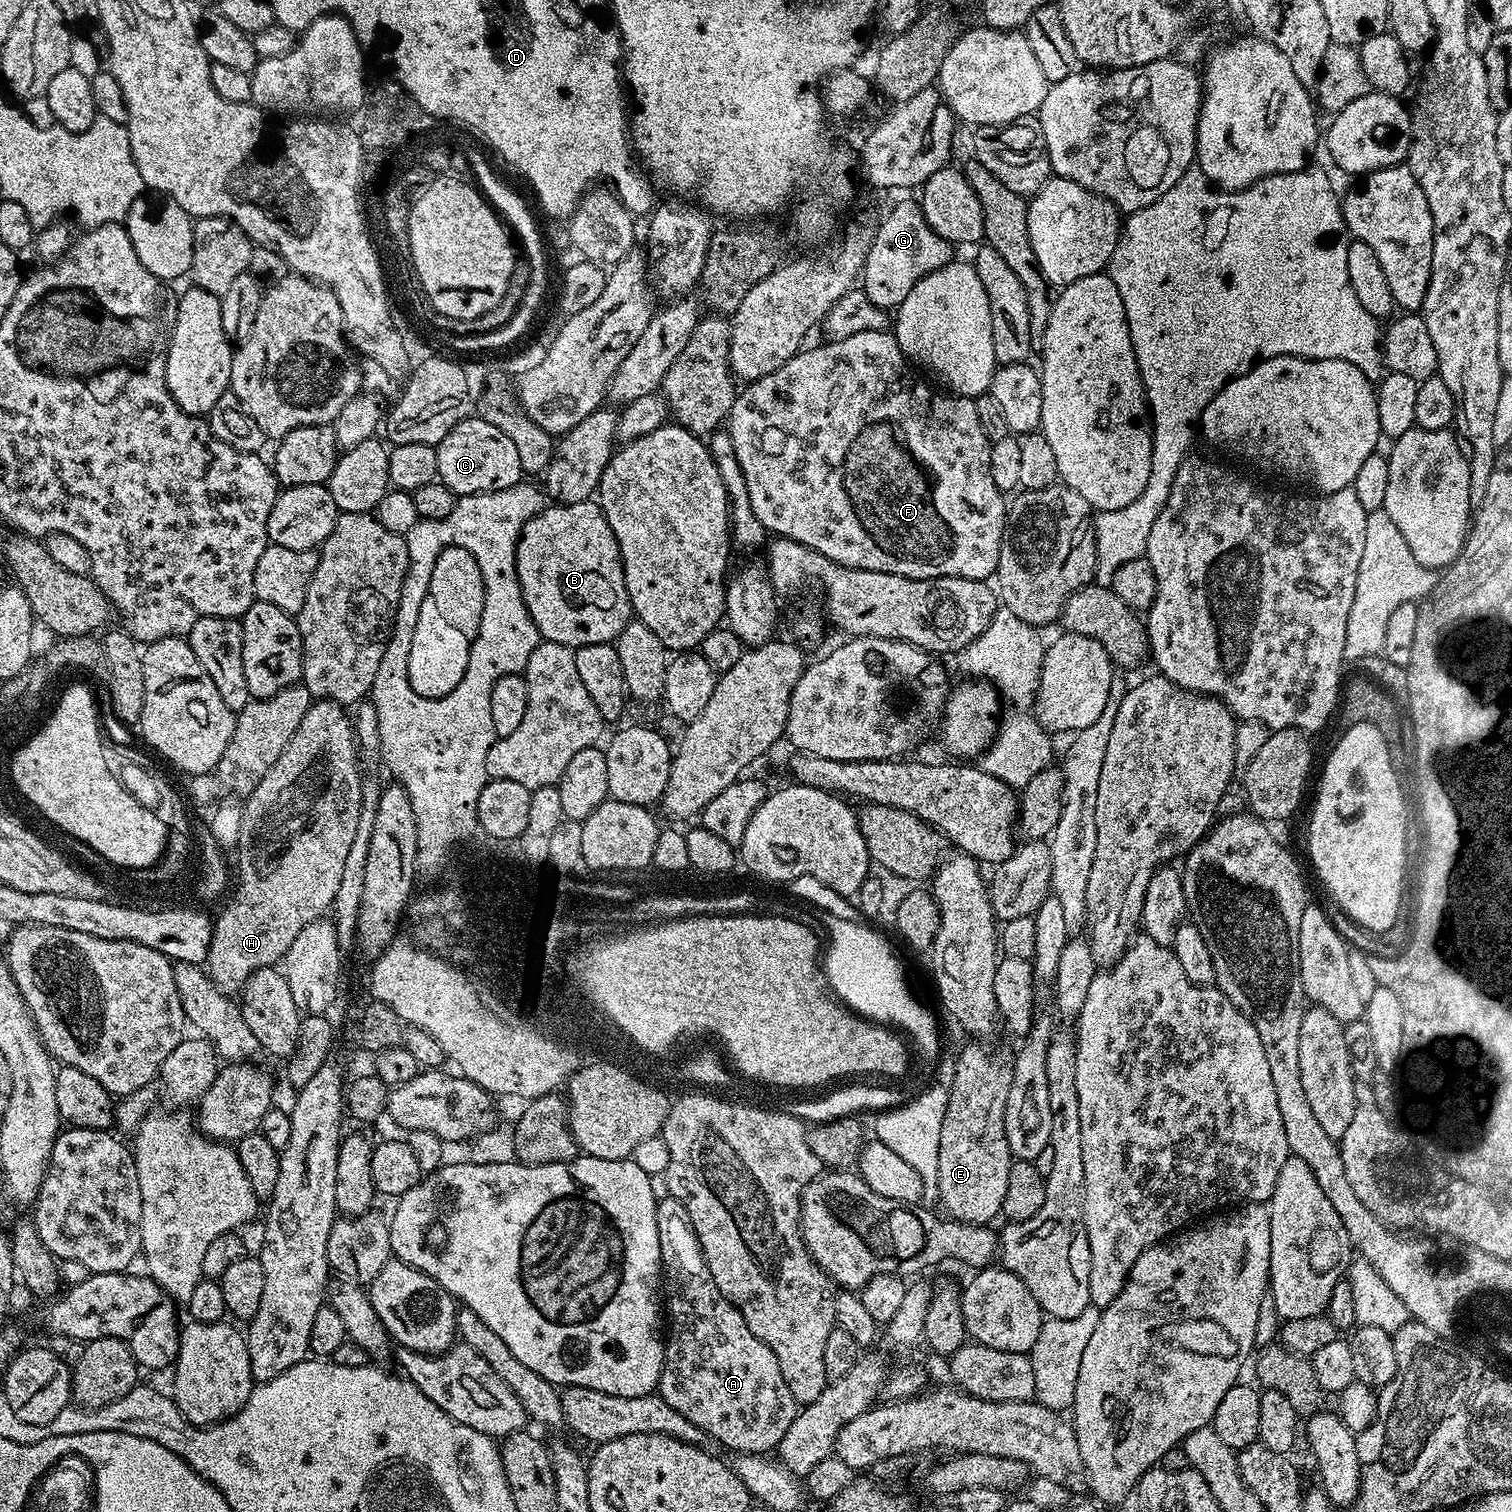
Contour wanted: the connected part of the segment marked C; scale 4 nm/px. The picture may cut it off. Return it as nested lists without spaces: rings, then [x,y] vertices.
[[[475,414],[453,426],[450,434],[435,445],[435,450],[438,454],[438,479],[457,497],[506,490],[521,483],[525,475],[514,442],[510,442],[498,426],[490,426],[490,422]]]

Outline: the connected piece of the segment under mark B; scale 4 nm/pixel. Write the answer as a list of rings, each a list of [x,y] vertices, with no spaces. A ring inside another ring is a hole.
[[[595,499],[573,504],[553,503],[530,518],[516,541],[516,569],[526,610],[530,618],[534,618],[534,626],[544,640],[573,650],[591,644],[611,644],[622,634],[628,621],[633,619],[618,542]]]

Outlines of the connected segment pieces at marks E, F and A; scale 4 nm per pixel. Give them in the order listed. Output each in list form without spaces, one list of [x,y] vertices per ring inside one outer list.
[[[968,1042],[964,1049],[960,1052],[960,1057],[956,1060],[956,1069],[952,1072],[952,1088],[948,1092],[948,1105],[946,1106],[946,1114],[942,1118],[942,1138],[938,1138],[938,1174],[936,1175],[935,1191],[940,1191],[940,1200],[944,1203],[944,1208],[949,1217],[953,1220],[961,1220],[963,1224],[986,1224],[991,1225],[995,1216],[1001,1215],[1000,1207],[1002,1206],[1002,1198],[1006,1198],[1006,1181],[1010,1179],[1010,1166],[1014,1159],[1008,1139],[1006,1138],[1006,1098],[1010,1094],[1010,1086],[1012,1085],[1012,1070],[1014,1067],[1014,1056],[1009,1052],[987,1052],[983,1048],[983,1043]]]
[[[865,330],[842,341],[821,343],[817,348],[805,347],[782,366],[778,366],[778,370],[765,372],[759,380],[745,383],[737,391],[736,401],[726,421],[726,431],[732,440],[738,466],[742,466],[742,478],[746,478],[750,510],[754,510],[754,518],[762,522],[765,533],[804,544],[847,568],[902,574],[915,580],[957,576],[987,581],[995,577],[1006,523],[1006,496],[994,482],[994,474],[990,472],[993,441],[986,438],[986,430],[982,430],[982,422],[978,422],[975,399],[955,394],[935,396],[931,386],[926,381],[919,380],[908,369],[910,361],[891,331]]]
[[[661,1195],[656,1201],[656,1221],[667,1320],[658,1394],[682,1418],[690,1418],[715,1443],[729,1448],[729,1453],[768,1454],[779,1449],[798,1405],[782,1378],[774,1350],[754,1338],[746,1318],[714,1286],[686,1206],[673,1196]]]

